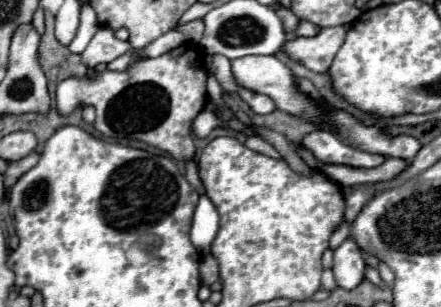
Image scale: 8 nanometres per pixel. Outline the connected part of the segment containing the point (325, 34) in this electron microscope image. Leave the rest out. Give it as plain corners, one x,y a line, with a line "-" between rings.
331,26
321,28
321,32
313,38
291,38
285,40
285,46
281,48
291,60
303,64
305,68
313,72
327,72
337,50
341,48
345,40
347,28
345,26

